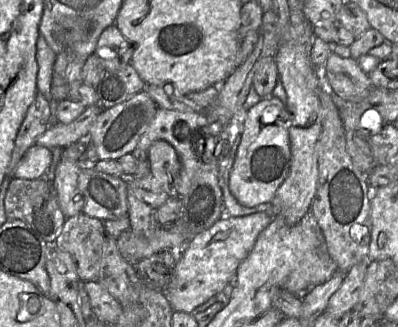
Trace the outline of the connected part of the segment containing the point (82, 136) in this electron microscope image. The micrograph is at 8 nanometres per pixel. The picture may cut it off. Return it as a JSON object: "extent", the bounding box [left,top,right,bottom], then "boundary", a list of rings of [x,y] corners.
{"extent":[36,105,103,148],"boundary":[[[91,105],[69,123],[56,122],[37,139],[36,144],[47,148],[66,148],[73,143],[88,140],[91,126],[103,111],[100,105]]]}

